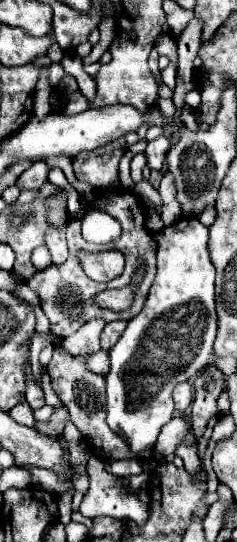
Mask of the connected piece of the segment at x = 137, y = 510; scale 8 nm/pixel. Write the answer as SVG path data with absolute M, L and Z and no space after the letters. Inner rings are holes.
M90 455L90 459L88 459L88 471L92 475L90 477L90 489L84 495L84 501L80 503L80 513L84 517L88 517L88 519L94 519L94 517L100 517L100 515L110 515L110 517L116 517L116 519L126 517L126 519L132 519L138 525L144 525L148 521L150 509L134 493L140 487L148 487L148 479L150 479L148 473L134 475L134 477L114 477L114 475L110 475L104 469L104 461L100 457L96 457L96 455ZM126 487L132 487L132 491L126 491Z

